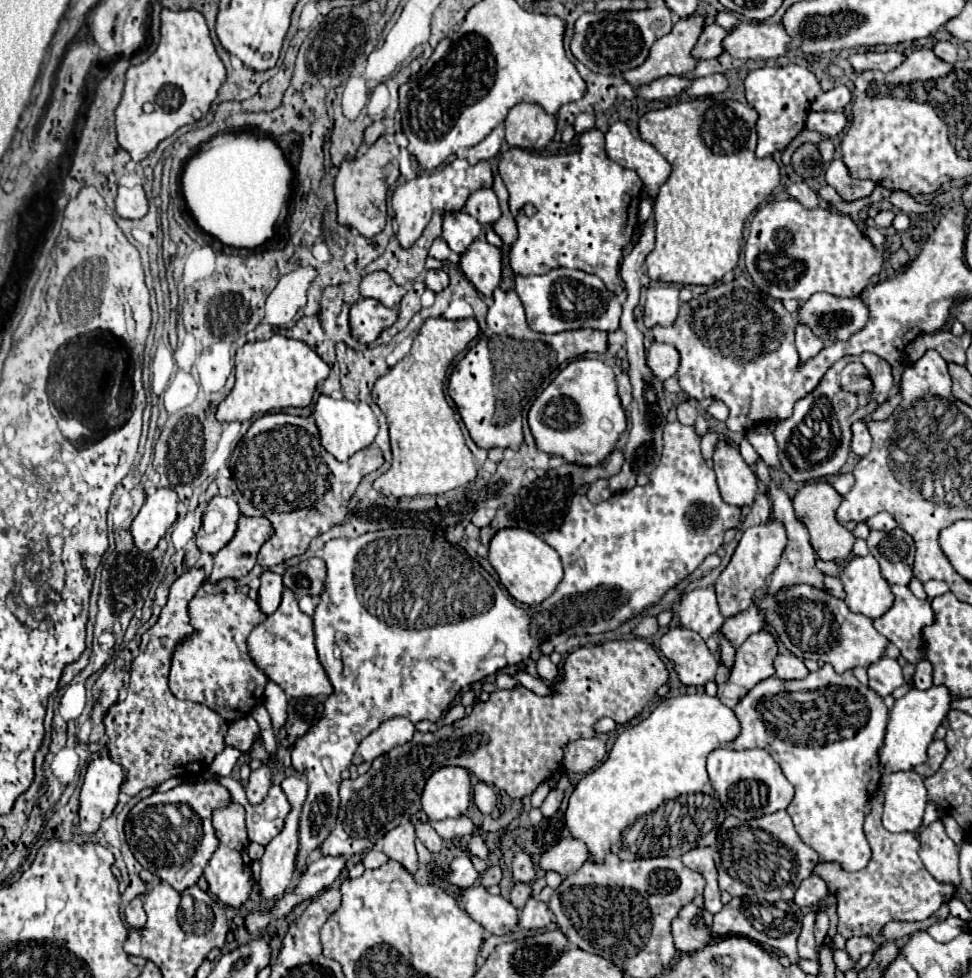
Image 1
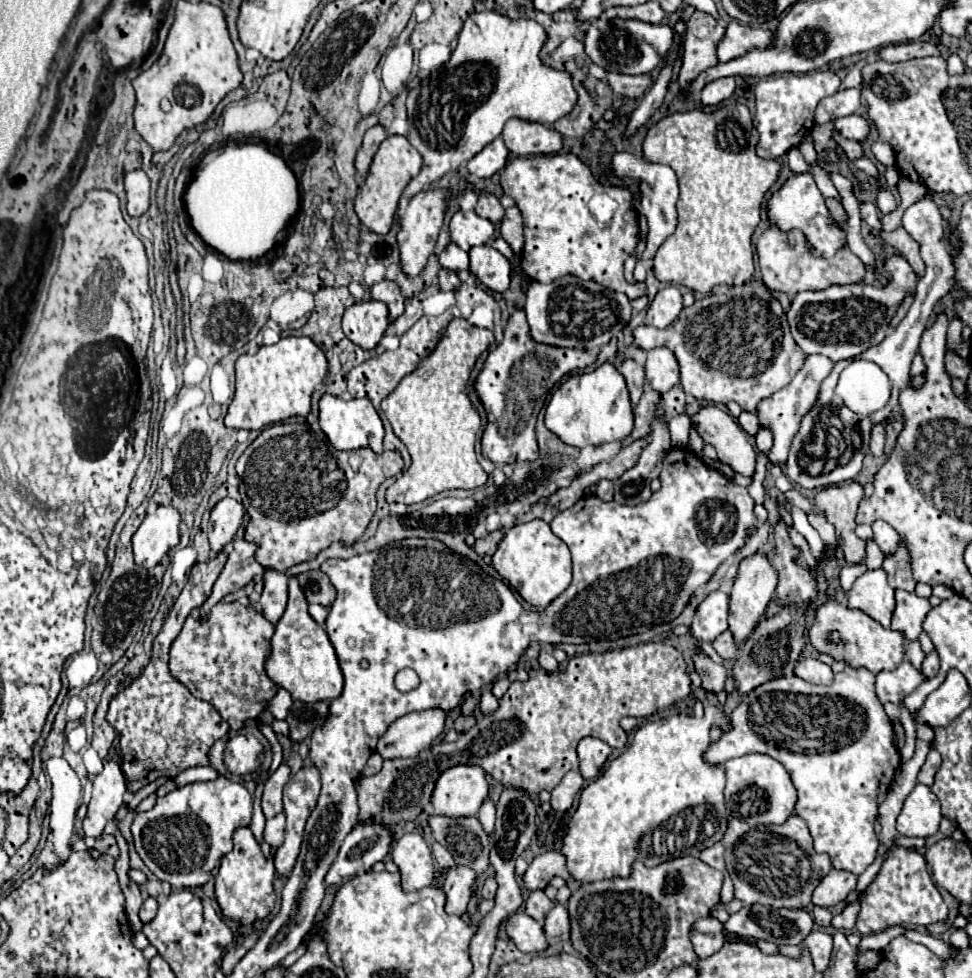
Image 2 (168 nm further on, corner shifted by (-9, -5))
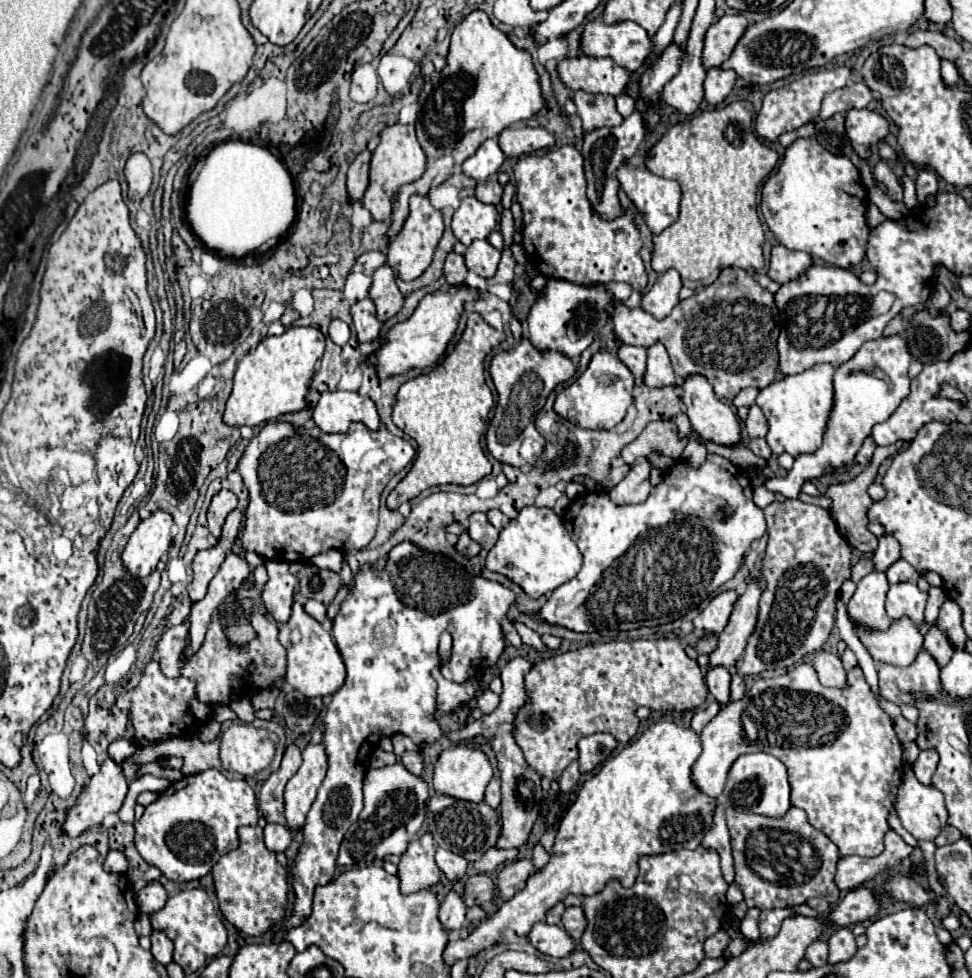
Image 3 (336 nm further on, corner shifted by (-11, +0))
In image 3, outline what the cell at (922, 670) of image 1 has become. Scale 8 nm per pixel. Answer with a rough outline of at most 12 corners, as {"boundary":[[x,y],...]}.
{"boundary":[[933,623],[925,635],[925,649],[941,667],[949,663],[955,647]]}

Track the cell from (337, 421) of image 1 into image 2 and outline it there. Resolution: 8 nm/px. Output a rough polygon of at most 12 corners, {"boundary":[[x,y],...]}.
{"boundary":[[323,394],[319,426],[333,448],[383,452],[369,400]]}

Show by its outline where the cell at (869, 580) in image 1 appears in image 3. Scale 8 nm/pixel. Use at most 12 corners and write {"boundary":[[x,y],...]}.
{"boundary":[[871,571],[857,583],[847,605],[855,625],[885,631],[889,583]]}

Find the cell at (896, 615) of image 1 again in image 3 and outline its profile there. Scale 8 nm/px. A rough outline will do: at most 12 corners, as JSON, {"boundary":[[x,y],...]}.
{"boundary":[[913,583],[889,587],[885,611],[923,621],[927,593]]}

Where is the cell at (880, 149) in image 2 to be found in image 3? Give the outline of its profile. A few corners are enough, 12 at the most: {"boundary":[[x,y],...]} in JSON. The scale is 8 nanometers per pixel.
{"boundary":[[851,109],[845,121],[855,153],[867,161],[889,121],[877,111]]}

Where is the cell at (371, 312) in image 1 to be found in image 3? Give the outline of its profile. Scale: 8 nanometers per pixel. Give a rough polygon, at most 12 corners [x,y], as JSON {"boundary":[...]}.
{"boundary":[[371,299],[351,307],[359,343],[375,341],[381,323]]}

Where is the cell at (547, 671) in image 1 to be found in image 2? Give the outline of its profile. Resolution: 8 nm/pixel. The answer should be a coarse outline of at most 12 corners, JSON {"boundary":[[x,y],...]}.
{"boundary":[[549,652],[539,654],[539,664],[545,672],[557,672],[559,662]]}

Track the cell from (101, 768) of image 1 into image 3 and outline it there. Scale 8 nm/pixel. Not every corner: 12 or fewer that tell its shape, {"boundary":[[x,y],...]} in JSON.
{"boundary":[[107,759],[65,813],[79,837],[117,813],[127,795],[121,767]]}

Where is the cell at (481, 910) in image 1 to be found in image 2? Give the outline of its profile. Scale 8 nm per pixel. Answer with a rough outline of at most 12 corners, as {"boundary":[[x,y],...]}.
{"boundary":[[525,912],[503,922],[521,952],[547,948],[543,928]]}

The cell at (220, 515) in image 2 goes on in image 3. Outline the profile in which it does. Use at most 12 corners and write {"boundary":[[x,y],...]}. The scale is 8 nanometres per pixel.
{"boundary":[[221,489],[207,511],[213,537],[221,537],[225,517],[237,507],[237,495]]}

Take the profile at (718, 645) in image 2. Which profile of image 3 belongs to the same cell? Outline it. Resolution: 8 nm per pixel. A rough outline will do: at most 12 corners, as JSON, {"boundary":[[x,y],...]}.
{"boundary":[[703,637],[693,647],[701,655],[709,655],[717,643],[715,637]]}

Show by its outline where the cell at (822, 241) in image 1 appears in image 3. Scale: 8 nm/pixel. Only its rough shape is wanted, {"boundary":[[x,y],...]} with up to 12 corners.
{"boundary":[[773,247],[769,277],[777,283],[797,279],[811,265],[801,251]]}

